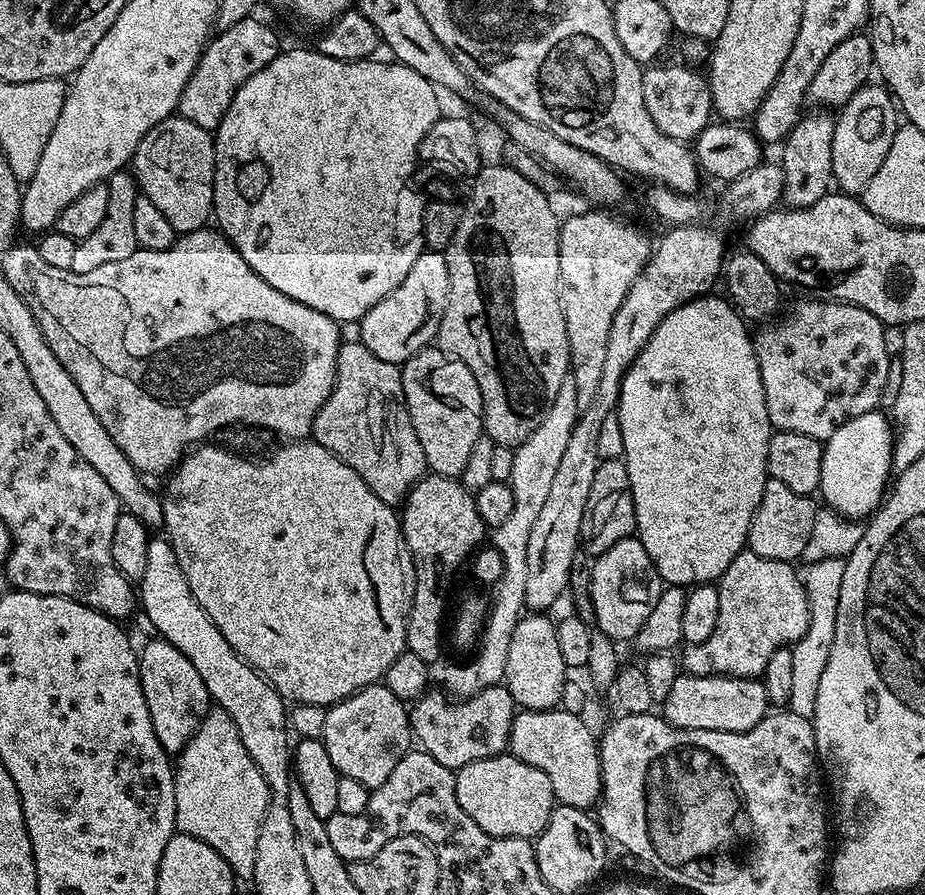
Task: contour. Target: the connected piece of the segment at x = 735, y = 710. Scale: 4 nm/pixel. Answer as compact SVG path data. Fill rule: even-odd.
M719 674L677 675L674 687L662 702L662 708L664 719L674 728L713 728L719 732L748 732L770 712L763 679Z

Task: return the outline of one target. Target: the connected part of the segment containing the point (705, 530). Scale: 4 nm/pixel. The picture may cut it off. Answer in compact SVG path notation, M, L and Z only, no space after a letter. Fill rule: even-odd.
M709 294L699 296L697 300L678 306L650 334L644 349L634 358L634 362L626 370L620 383L620 400L616 404L615 415L622 426L622 442L624 443L623 461L628 467L632 483L632 497L636 511L635 535L646 546L646 554L650 554L652 565L658 570L661 581L668 586L695 586L719 581L725 570L734 562L734 558L745 551L748 542L750 522L754 518L754 510L758 510L758 502L762 502L762 490L768 481L768 443L774 431L770 422L770 414L766 410L766 390L762 386L762 374L758 370L758 358L753 337L748 336L749 325L743 316L723 295Z

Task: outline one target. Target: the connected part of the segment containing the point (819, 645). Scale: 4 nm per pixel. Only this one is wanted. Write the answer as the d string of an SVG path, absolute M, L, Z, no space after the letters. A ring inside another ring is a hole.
M826 558L822 562L808 564L806 570L808 573L805 571L802 579L808 595L810 622L804 637L791 645L794 663L787 707L794 714L811 718L814 714L814 702L818 702L818 681L822 678L822 673L826 671L826 662L830 662L830 646L834 646L836 616L840 613L844 560Z

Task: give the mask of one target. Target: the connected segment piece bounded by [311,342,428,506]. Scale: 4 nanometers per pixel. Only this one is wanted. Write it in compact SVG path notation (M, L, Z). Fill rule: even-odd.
M359 342L341 343L336 359L336 380L332 383L331 394L314 418L311 439L346 462L346 466L354 469L358 478L362 478L362 482L366 482L366 486L370 486L370 490L382 498L382 502L393 506L399 505L407 497L408 491L424 479L428 468L422 442L418 442L418 434L414 434L410 414L404 406L400 368L390 362L382 362L378 354L370 354L370 350Z

